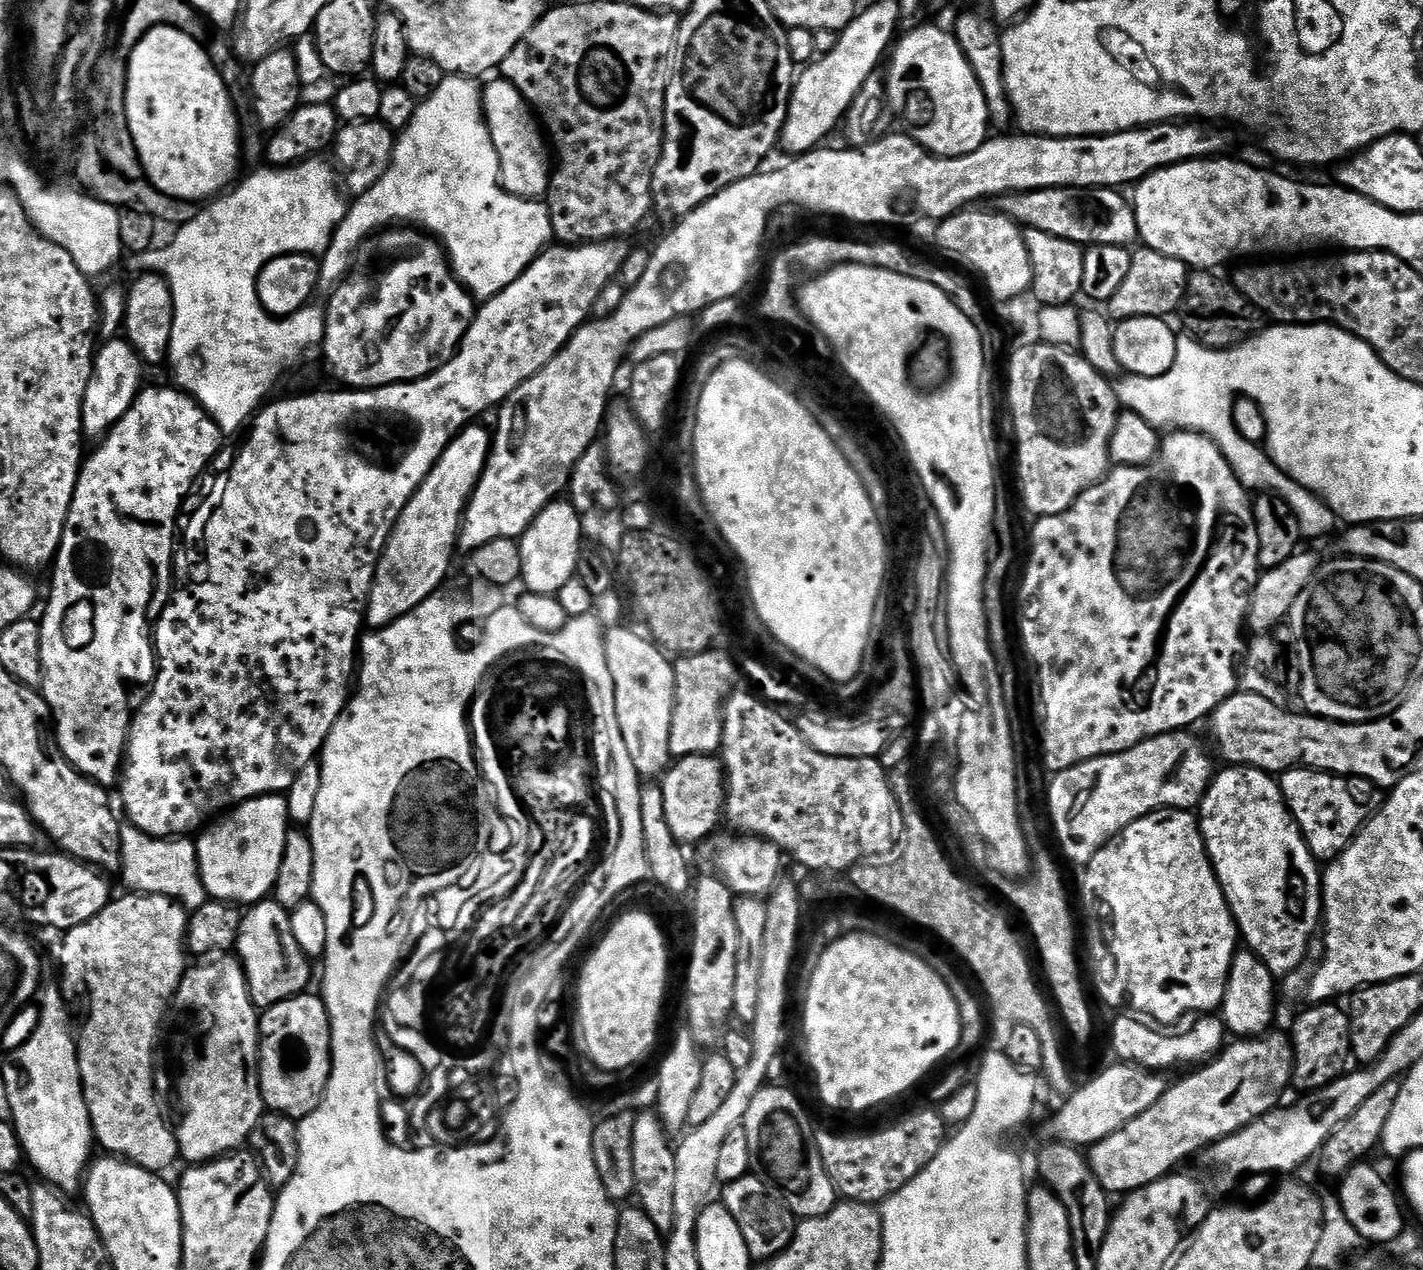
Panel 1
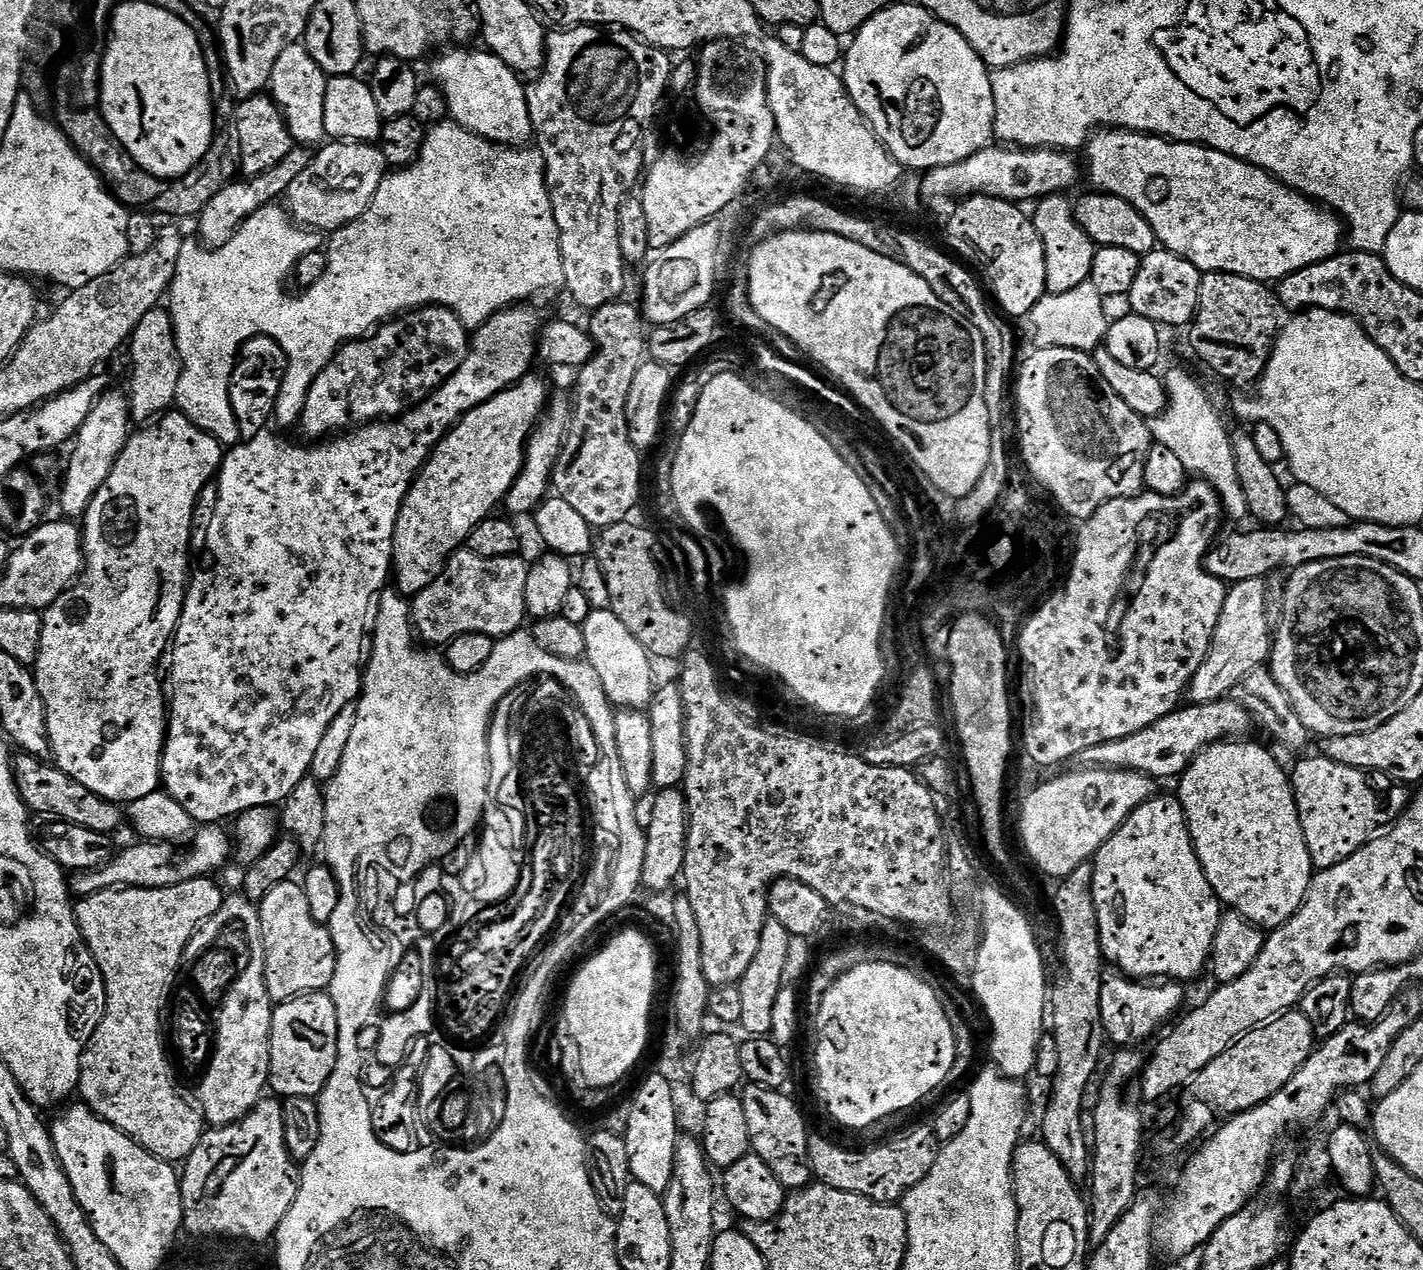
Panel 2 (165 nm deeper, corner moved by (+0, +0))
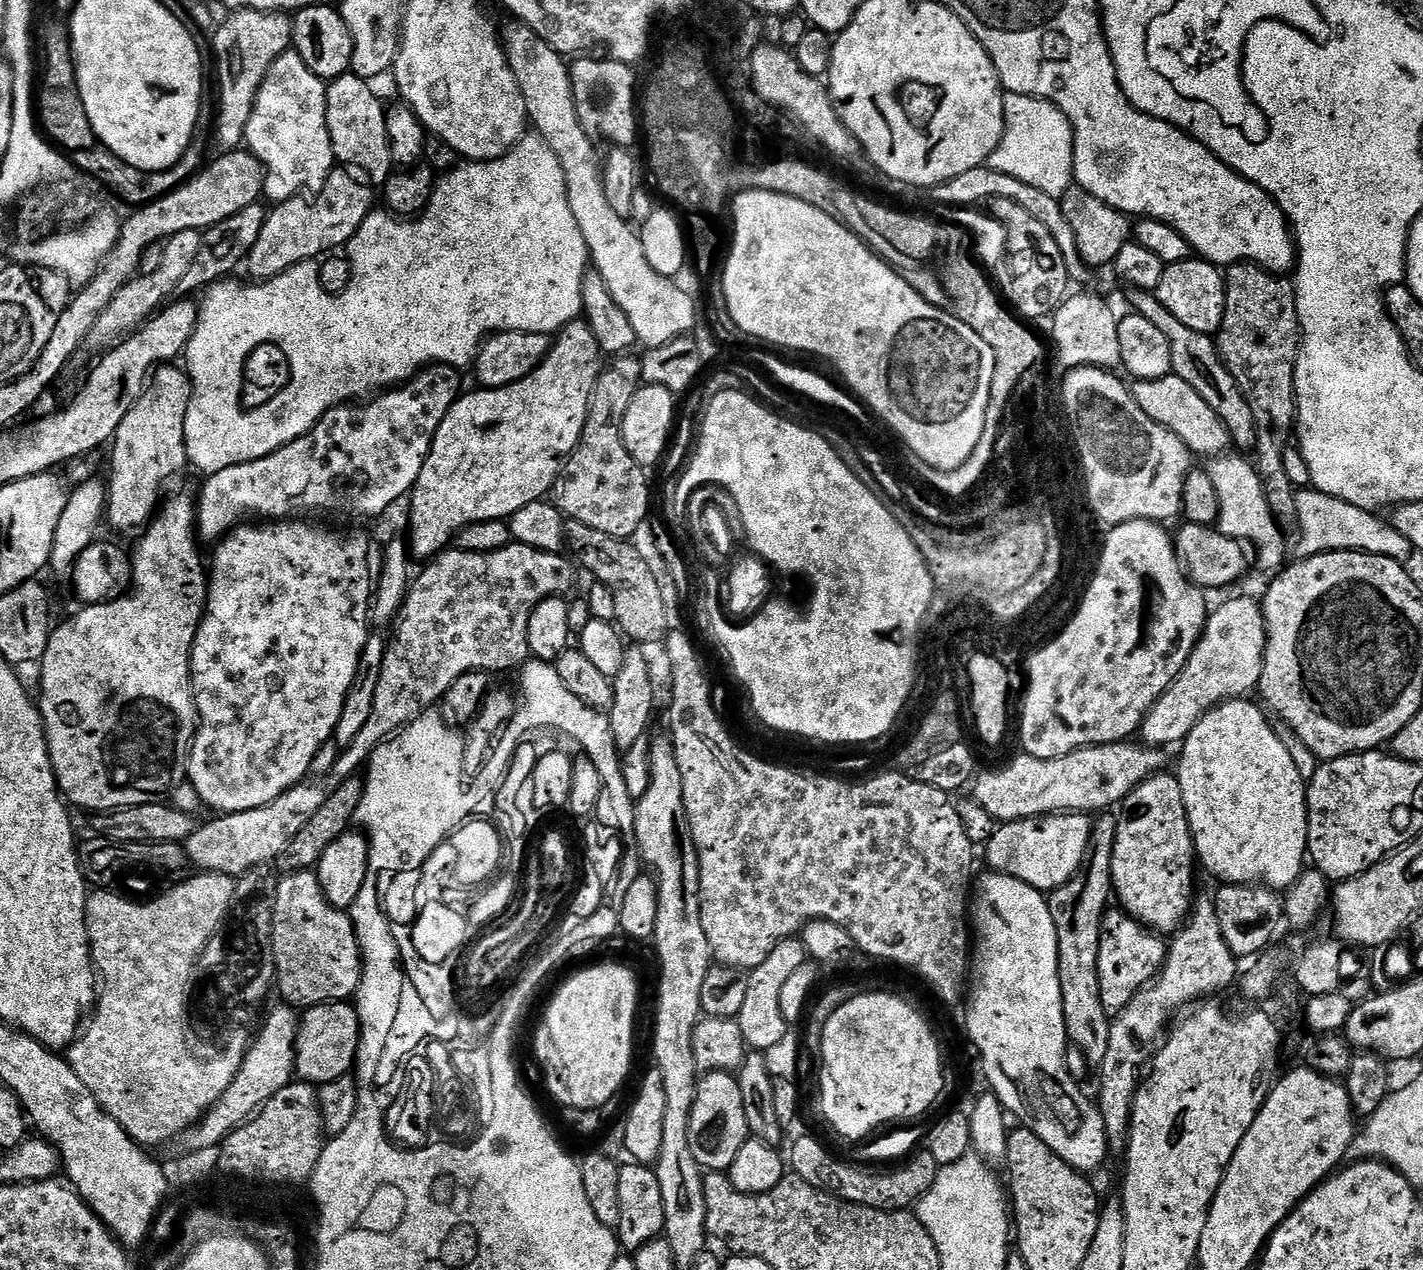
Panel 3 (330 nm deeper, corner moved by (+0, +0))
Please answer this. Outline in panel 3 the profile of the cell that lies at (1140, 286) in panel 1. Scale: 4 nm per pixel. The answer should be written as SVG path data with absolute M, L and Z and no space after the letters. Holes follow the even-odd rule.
M1189 258L1177 264L1167 265L1164 273L1158 278L1154 289L1158 302L1182 322L1182 326L1190 326L1190 330L1200 332L1204 336L1212 336L1219 332L1224 317L1226 294L1221 269L1203 258Z

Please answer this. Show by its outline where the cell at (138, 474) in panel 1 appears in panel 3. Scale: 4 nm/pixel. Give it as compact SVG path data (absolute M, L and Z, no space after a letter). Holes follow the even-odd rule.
M176 496L173 500L168 501L165 499L158 514L153 515L150 523L143 529L142 535L144 535L144 537L137 542L136 549L131 549L130 552L130 561L132 565L132 582L130 585L130 591L127 594L117 595L113 599L104 600L101 604L90 604L81 607L79 609L81 612L78 613L77 616L72 616L69 620L62 621L61 624L59 621L59 623L53 627L52 633L48 636L46 654L44 655L44 659L41 660L38 665L38 671L40 671L40 700L38 696L38 707L40 710L40 717L44 719L44 735L48 738L48 753L52 759L52 768L56 772L57 785L65 801L67 801L69 805L75 806L75 804L77 804L78 807L85 808L85 810L88 811L88 814L114 812L121 808L129 808L130 806L138 806L139 804L150 804L159 801L161 798L167 797L177 784L185 783L188 774L188 751L192 748L192 740L196 736L198 717L196 715L196 697L192 694L192 646L194 644L194 638L196 637L196 627L200 624L200 617L204 613L204 606L208 599L208 576L206 575L205 565L204 568L200 565L201 545L198 543L198 533L196 530L196 504L194 503L193 497L192 500L188 496Z

